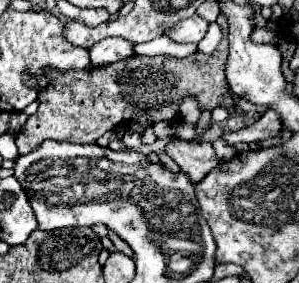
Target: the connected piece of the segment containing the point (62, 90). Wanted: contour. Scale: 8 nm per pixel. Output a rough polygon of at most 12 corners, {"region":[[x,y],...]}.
{"region":[[134,56],[46,70],[48,96],[16,136],[92,144],[146,112],[176,120],[186,94],[238,114],[214,56]]}

